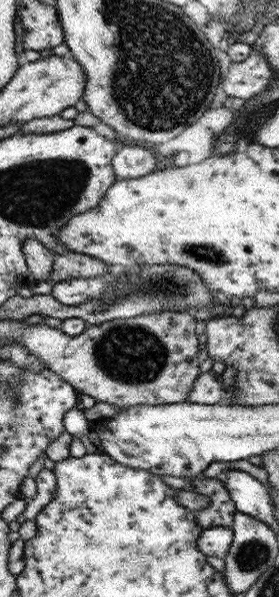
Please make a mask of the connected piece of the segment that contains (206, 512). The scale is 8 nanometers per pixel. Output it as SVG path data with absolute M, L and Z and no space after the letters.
M201 474L188 481L192 483L194 492L210 498L210 505L202 511L194 512L194 518L204 529L214 527L231 528L237 513L236 504L230 499L226 484L220 480L206 480Z

